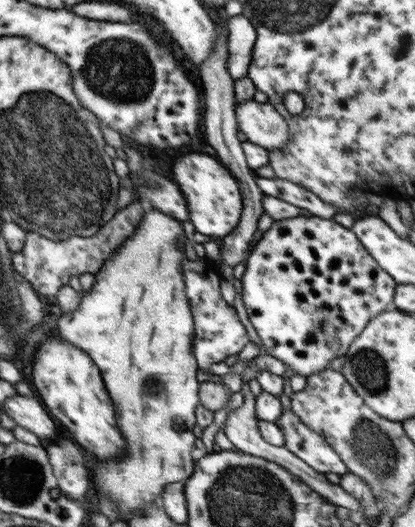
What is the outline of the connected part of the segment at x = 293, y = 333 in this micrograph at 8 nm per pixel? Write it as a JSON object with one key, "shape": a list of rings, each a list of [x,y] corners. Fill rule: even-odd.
{"shape":[[[315,212],[311,217],[306,217],[301,214],[294,218],[274,221],[272,226],[264,232],[256,246],[253,247],[253,250],[249,252],[245,264],[245,272],[241,278],[244,306],[252,326],[256,330],[256,334],[258,334],[262,341],[263,347],[266,348],[266,352],[270,356],[281,360],[296,375],[307,377],[330,368],[330,363],[334,358],[343,358],[344,356],[345,359],[345,355],[349,352],[349,346],[364,331],[367,323],[378,314],[381,314],[381,312],[389,310],[393,306],[394,290],[397,290],[396,282],[394,282],[392,276],[382,270],[376,263],[376,260],[366,252],[366,247],[356,237],[353,229],[345,228],[336,223],[333,218],[328,216],[328,213]]]}

